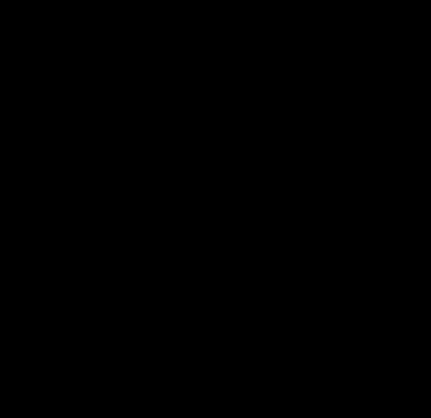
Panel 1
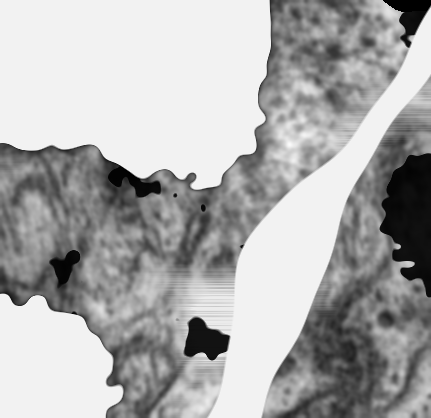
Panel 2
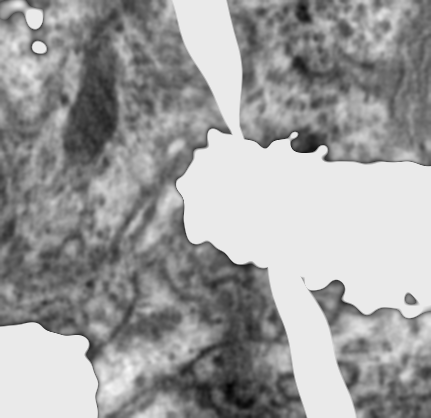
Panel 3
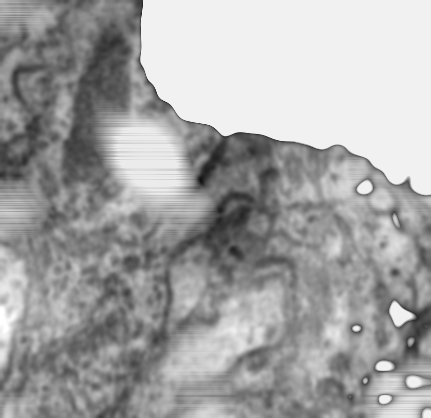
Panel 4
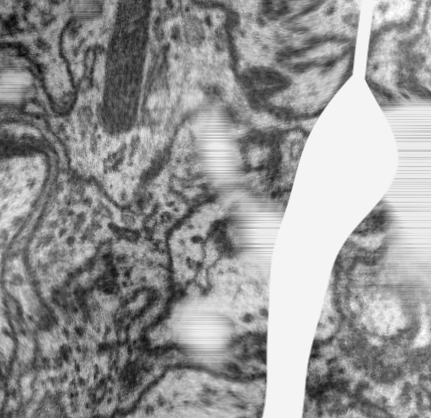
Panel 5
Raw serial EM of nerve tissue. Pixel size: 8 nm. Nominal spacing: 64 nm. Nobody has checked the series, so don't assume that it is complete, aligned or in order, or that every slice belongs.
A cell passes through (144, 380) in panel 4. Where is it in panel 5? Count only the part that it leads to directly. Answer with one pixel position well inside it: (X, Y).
(244, 292)

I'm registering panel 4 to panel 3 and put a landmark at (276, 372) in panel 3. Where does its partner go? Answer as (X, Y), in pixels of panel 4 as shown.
(315, 378)

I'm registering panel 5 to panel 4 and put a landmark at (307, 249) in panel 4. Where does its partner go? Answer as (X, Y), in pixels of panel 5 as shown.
(357, 253)

